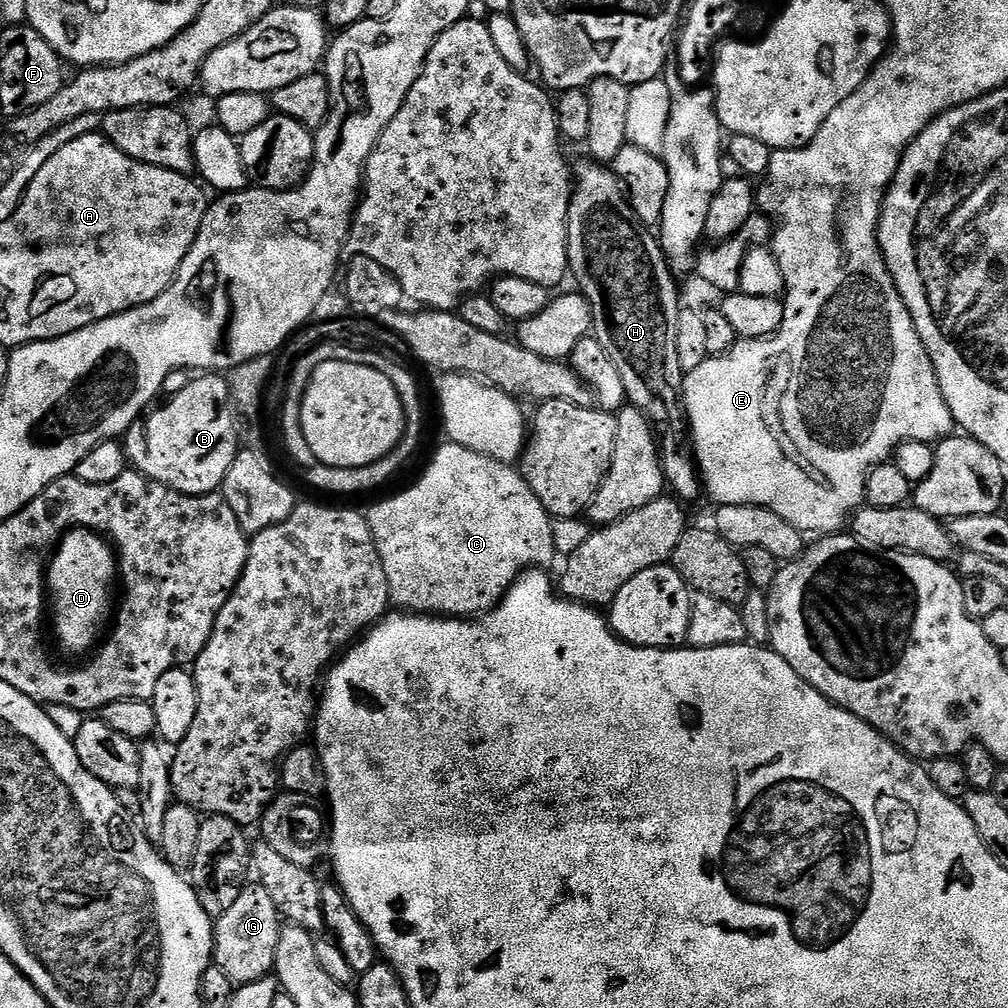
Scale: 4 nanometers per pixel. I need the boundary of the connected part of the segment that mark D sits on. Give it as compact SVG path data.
M73 528L65 534L48 566L46 596L50 601L50 624L52 620L56 636L66 651L91 653L97 647L105 631L104 623L107 620L109 623L114 608L112 579L115 581L117 576L118 557L105 537L88 528Z

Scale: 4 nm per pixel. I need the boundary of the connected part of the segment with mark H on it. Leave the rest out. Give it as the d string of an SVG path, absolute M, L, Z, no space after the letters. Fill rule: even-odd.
M595 162L575 165L574 187L570 214L568 215L568 266L576 275L575 287L588 300L592 311L592 332L602 342L606 354L614 358L618 374L622 374L622 386L626 386L627 403L648 417L654 425L660 449L660 465L664 482L672 488L681 501L696 500L702 496L702 477L691 451L684 452L684 440L689 439L690 425L686 419L682 393L685 373L678 366L678 349L674 346L674 334L678 326L678 314L682 307L676 293L677 277L668 266L668 259L660 249L660 241L650 233L649 225L643 224L630 206L624 185L611 167Z

